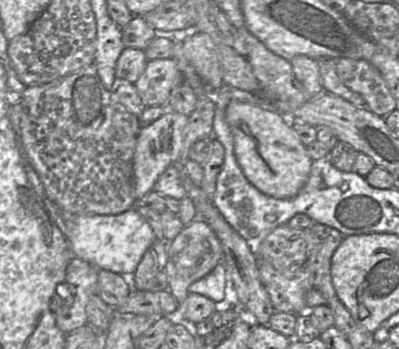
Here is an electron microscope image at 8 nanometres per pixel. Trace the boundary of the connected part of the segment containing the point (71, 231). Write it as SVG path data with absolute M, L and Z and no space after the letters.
M47 196L43 199L43 204L52 221L65 236L72 255L97 269L129 278L131 292L134 290L133 273L147 249L156 240L152 228L135 207L117 215L77 215L62 211Z

